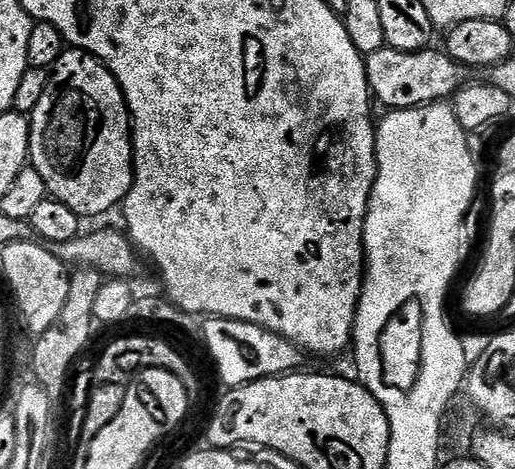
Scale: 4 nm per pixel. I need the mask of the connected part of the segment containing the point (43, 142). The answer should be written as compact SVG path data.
M65 48L64 54L57 59L48 74L46 91L42 91L42 99L38 99L38 107L34 107L34 111L30 114L30 147L28 148L30 165L31 168L38 171L38 175L42 175L49 194L55 200L66 203L66 207L70 207L82 219L100 217L103 213L110 212L115 205L116 208L123 206L126 195L132 186L132 135L128 105L124 102L124 93L112 72L104 66L103 61L98 60L92 53L88 53L84 49Z

